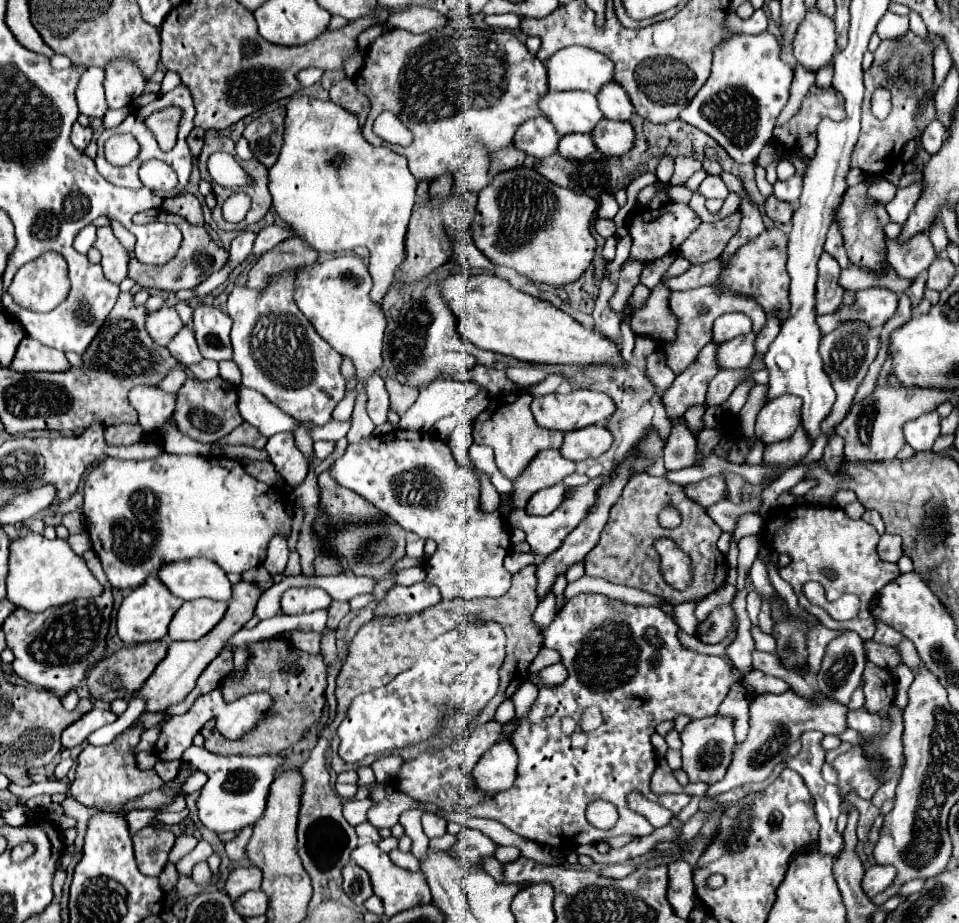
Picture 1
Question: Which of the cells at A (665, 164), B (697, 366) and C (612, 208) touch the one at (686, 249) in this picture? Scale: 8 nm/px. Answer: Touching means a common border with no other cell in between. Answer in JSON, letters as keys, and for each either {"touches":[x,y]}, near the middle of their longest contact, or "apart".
{"A":"apart","B":"apart","C":"apart"}

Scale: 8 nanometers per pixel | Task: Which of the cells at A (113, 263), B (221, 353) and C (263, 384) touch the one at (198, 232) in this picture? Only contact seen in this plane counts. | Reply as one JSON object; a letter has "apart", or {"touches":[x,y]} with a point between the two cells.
{"A":{"touches":[128,266]},"B":"apart","C":"apart"}

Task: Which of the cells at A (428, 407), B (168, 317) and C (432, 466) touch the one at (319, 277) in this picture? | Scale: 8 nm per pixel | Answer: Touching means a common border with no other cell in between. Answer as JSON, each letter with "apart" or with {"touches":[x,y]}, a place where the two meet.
{"A":"apart","B":"apart","C":{"touches":[360,443]}}

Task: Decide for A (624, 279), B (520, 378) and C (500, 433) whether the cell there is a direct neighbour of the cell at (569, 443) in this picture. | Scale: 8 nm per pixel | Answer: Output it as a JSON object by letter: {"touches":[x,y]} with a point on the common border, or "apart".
{"A":"apart","B":"apart","C":{"touches":[562,440]}}

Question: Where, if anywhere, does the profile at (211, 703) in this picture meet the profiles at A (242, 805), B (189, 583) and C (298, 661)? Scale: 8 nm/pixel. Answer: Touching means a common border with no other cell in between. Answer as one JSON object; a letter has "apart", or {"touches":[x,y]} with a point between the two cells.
{"A":{"touches":[185,750]},"B":"apart","C":{"touches":[221,693]}}

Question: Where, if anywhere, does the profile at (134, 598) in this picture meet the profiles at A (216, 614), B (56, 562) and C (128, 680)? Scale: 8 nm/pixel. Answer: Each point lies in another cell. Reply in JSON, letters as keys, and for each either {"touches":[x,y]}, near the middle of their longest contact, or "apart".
{"A":{"touches":[173,616]},"B":"apart","C":{"touches":[143,641]}}

